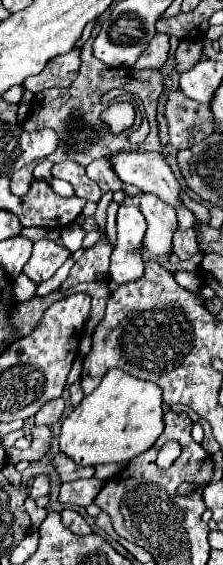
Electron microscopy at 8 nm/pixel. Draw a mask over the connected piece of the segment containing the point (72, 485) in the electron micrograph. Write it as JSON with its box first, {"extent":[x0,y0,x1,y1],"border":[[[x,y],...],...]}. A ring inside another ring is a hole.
{"extent":[59,478,101,506],"border":[[[87,478],[87,480],[75,480],[75,482],[67,482],[61,484],[61,492],[59,492],[59,502],[61,504],[75,504],[75,506],[89,506],[97,492],[101,488],[101,480],[97,478]]]}

